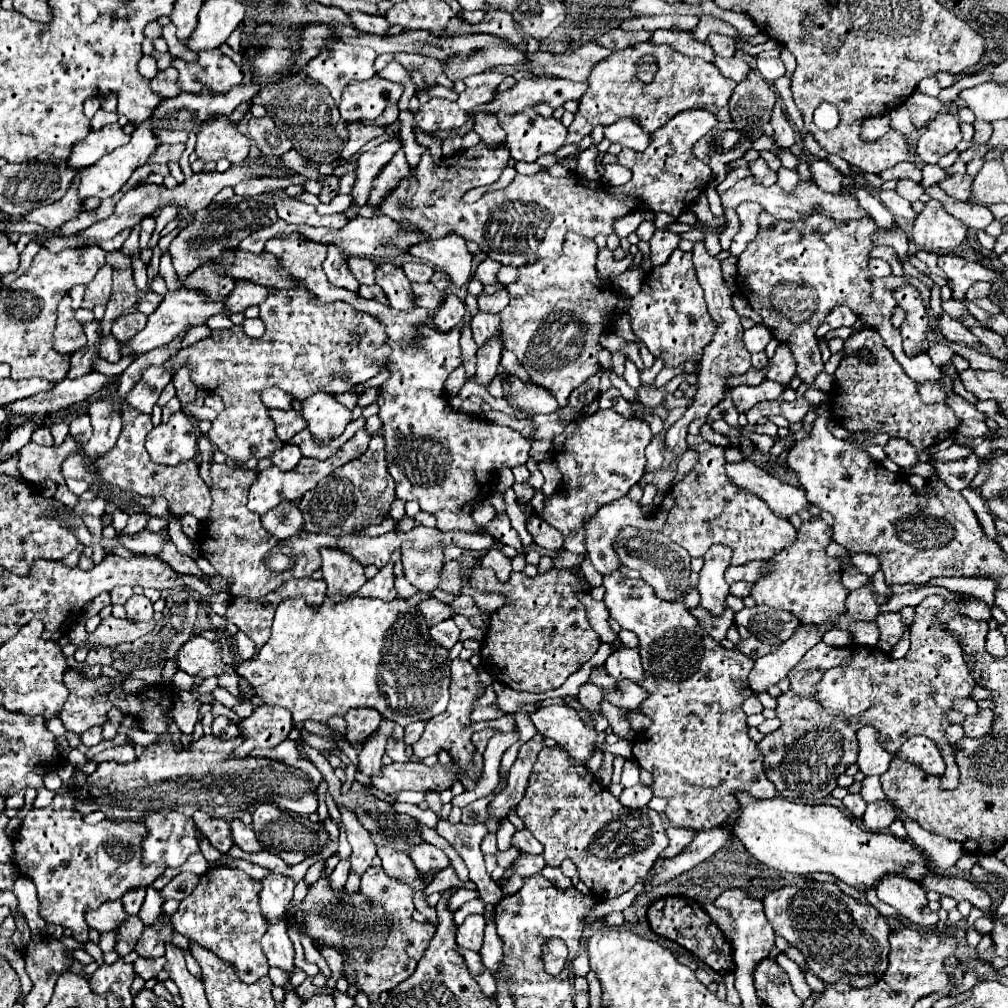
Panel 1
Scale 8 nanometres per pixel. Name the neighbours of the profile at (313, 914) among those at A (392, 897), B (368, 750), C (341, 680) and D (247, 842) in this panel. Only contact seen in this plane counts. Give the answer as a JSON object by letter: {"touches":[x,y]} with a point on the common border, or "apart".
{"A":{"touches":[381,907]},"B":"apart","C":"apart","D":"apart"}

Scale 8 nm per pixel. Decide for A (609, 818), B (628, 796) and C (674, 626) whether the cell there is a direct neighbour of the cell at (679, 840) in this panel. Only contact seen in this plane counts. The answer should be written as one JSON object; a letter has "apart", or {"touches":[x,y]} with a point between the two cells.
{"A":{"touches":[668,841]},"B":"apart","C":{"touches":[682,827]}}

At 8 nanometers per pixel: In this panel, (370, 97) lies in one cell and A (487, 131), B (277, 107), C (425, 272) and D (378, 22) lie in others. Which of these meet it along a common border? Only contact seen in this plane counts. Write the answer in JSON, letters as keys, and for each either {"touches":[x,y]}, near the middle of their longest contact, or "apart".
{"A":"apart","B":{"touches":[339,115]},"C":"apart","D":"apart"}

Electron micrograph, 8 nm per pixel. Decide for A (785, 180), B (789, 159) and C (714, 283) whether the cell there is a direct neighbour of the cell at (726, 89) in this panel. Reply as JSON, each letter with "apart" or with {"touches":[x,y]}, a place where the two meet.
{"A":"apart","B":"apart","C":"apart"}

